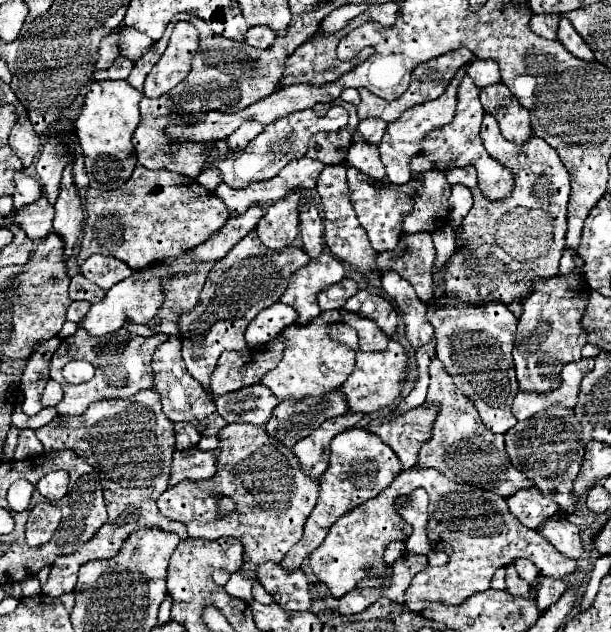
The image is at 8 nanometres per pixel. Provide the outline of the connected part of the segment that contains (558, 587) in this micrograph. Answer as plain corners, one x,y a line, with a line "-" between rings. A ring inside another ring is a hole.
539,575
539,583
537,583
537,607
539,607
539,611
543,611
551,603
555,603
561,597
561,593
563,593
565,587
567,585
561,579

